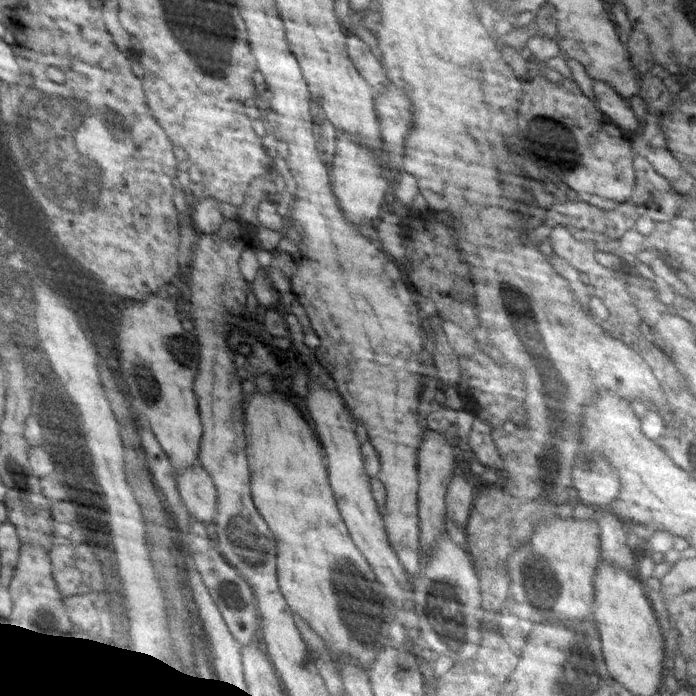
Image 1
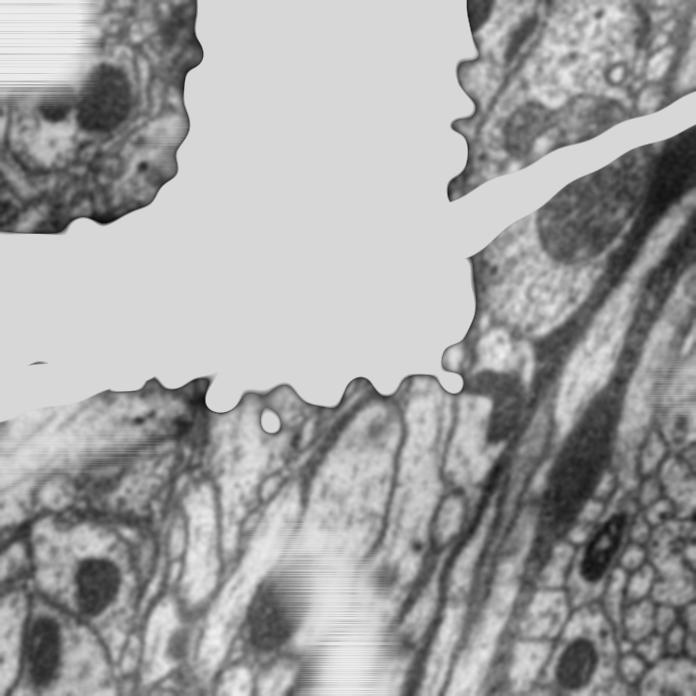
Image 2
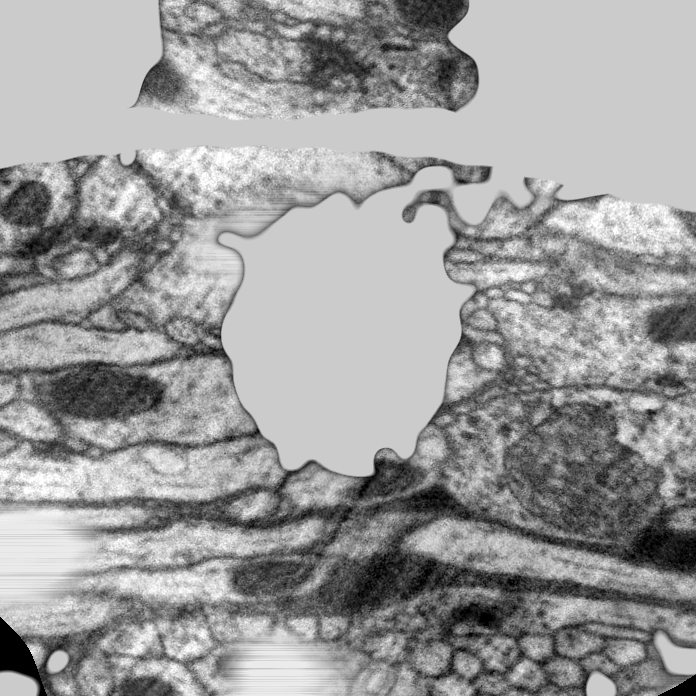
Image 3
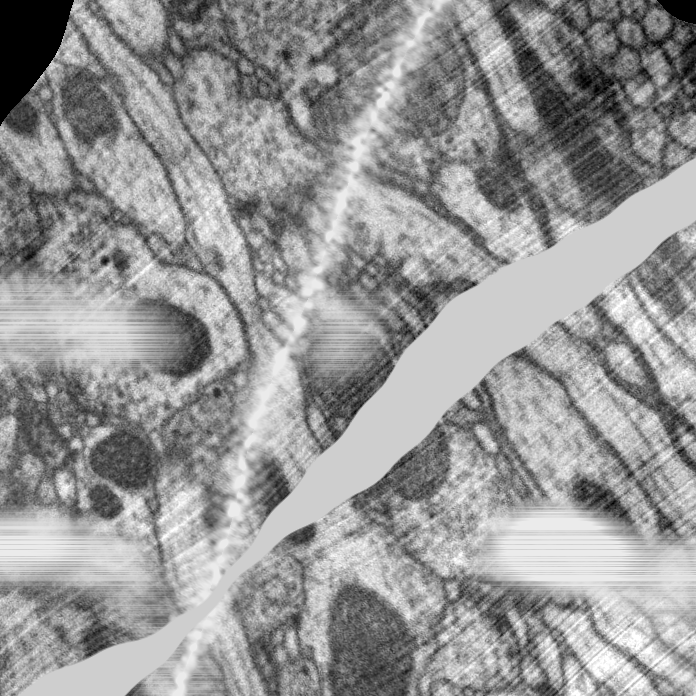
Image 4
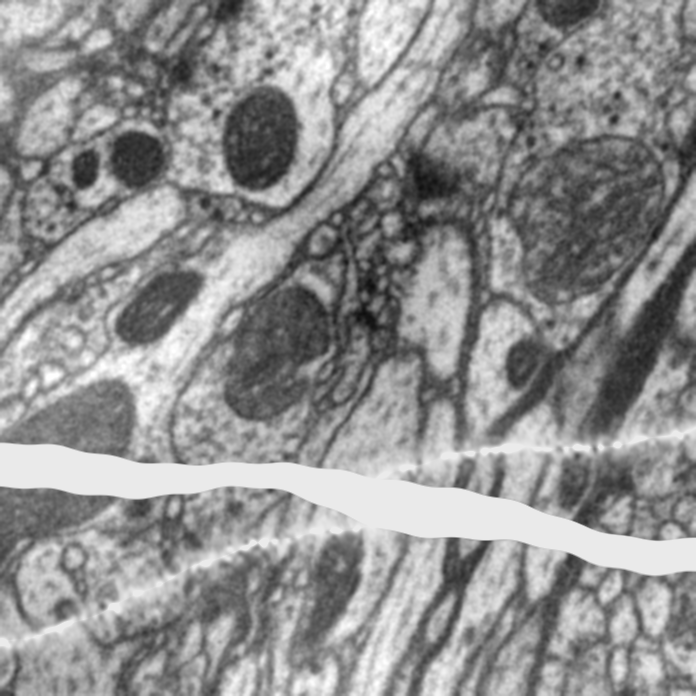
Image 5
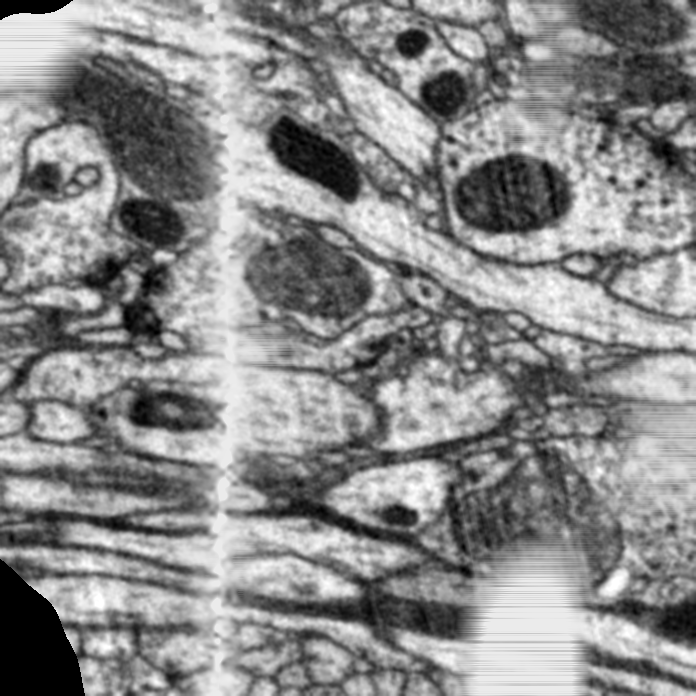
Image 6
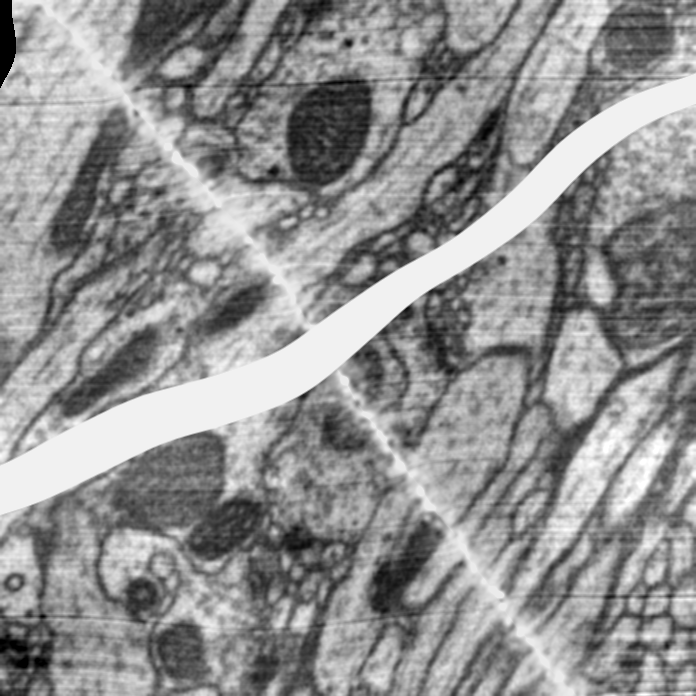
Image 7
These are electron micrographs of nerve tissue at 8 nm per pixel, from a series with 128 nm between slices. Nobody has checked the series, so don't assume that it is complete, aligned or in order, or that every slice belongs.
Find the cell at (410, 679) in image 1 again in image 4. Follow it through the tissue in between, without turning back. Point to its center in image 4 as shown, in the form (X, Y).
(680, 635)

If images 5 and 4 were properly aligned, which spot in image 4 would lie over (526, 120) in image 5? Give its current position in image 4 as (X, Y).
(274, 89)

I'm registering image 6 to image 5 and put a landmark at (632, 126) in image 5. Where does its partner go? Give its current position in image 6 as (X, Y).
(632, 546)

